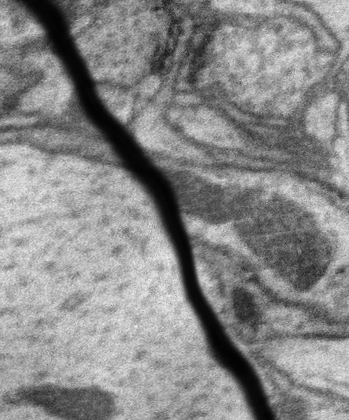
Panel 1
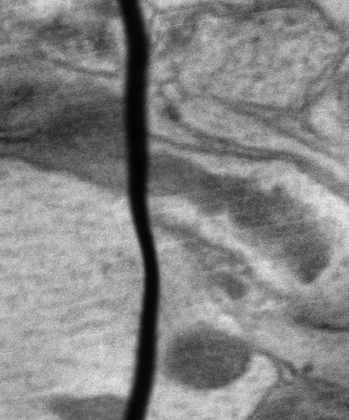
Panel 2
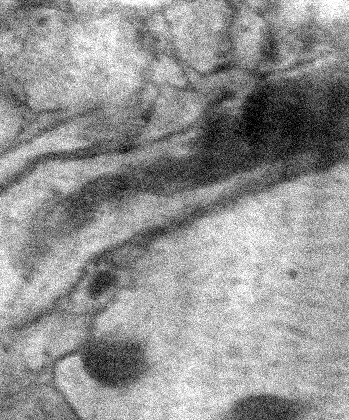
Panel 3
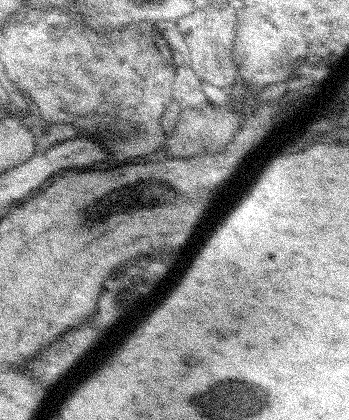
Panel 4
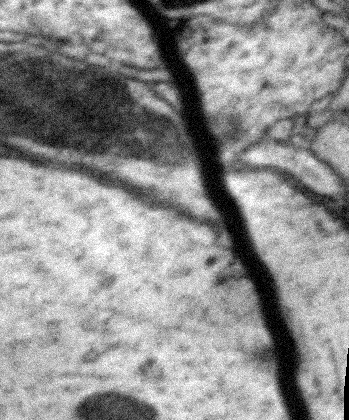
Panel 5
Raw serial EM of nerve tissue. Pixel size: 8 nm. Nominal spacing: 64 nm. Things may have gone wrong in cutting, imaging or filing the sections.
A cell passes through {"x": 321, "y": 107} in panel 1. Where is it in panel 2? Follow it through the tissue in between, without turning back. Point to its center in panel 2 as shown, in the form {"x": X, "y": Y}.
{"x": 324, "y": 115}

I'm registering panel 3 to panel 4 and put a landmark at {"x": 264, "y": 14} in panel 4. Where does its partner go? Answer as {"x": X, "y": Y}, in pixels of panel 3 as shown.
{"x": 252, "y": 4}

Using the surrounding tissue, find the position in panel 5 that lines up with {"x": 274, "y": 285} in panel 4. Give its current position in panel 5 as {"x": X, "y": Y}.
{"x": 68, "y": 296}

